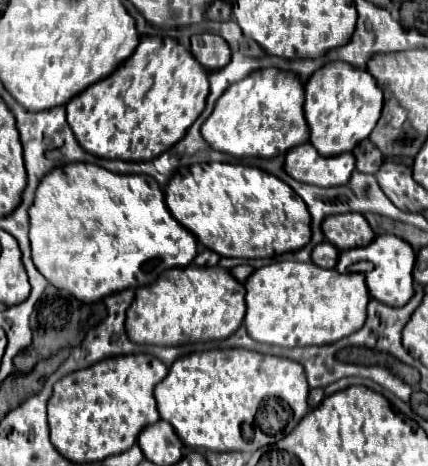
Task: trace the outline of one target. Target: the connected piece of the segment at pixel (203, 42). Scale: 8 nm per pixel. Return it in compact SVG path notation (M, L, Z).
M195 34L191 38L191 54L207 72L225 68L231 58L227 42L217 38L217 34Z

